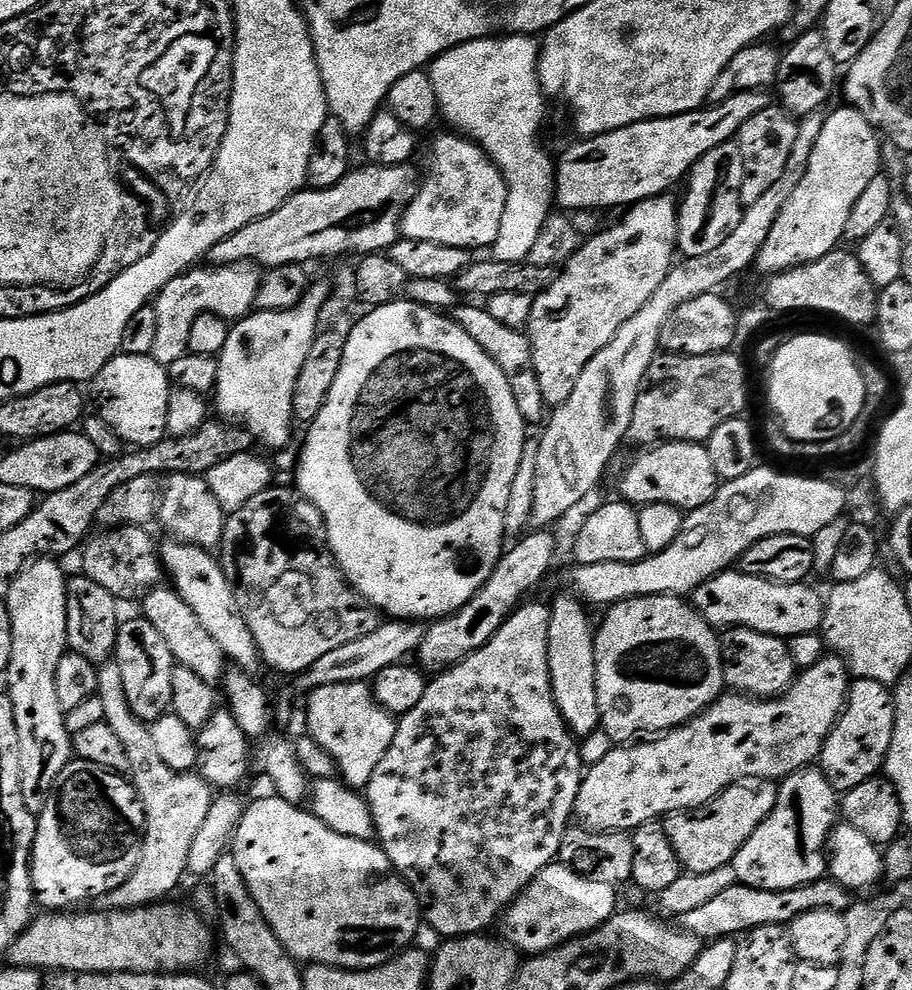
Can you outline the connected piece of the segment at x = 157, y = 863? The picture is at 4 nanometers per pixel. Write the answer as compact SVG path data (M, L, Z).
M114 662L99 665L98 690L102 698L102 710L106 713L104 723L114 730L126 749L127 775L136 787L138 798L144 807L144 845L138 858L138 866L118 886L102 897L105 909L131 912L133 908L145 908L169 899L168 896L180 884L183 876L189 875L190 848L214 799L214 789L203 776L195 771L170 770L158 755L151 727L132 714L130 702L126 702L126 686L122 682L122 670Z

